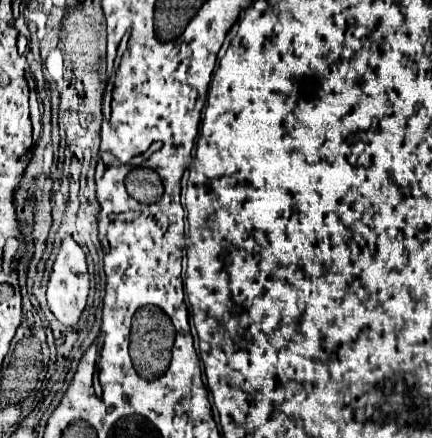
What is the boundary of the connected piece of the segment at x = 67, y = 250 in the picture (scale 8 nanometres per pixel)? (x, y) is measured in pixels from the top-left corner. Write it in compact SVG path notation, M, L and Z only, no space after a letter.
M64 237L62 247L60 247L60 251L56 255L56 261L52 265L46 297L48 297L50 311L66 327L72 327L72 325L78 323L78 319L80 319L80 315L82 315L82 311L86 307L88 287L90 287L90 279L88 279L88 269L86 269L86 255L84 255L82 247L72 237Z

